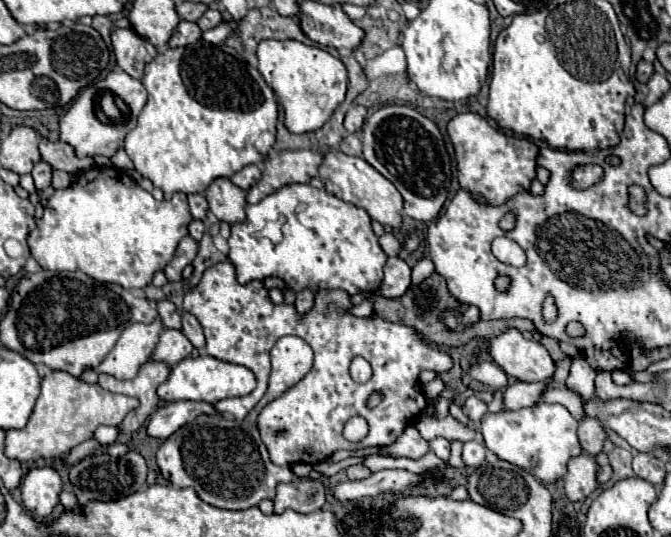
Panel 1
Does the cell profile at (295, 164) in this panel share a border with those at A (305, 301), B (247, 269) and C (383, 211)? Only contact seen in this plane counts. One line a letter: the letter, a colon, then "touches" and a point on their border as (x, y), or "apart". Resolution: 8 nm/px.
A: apart
B: touches (278, 189)
C: touches (318, 166)

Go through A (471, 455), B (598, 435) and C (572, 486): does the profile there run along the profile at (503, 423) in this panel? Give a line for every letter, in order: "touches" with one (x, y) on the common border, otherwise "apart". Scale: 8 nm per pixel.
A: touches (483, 444)
B: touches (578, 437)
C: touches (567, 463)

